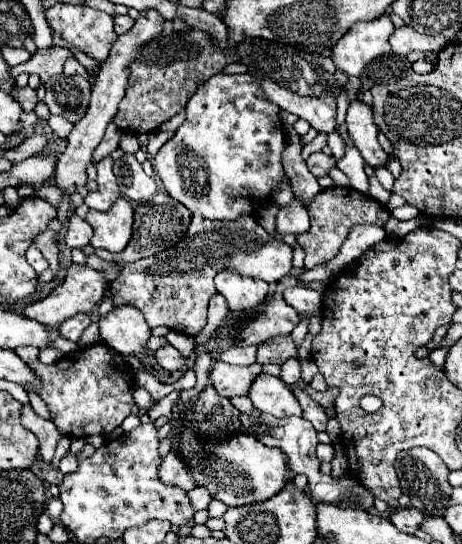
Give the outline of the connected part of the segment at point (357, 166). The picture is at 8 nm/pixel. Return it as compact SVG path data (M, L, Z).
M343 122L339 128L339 136L345 142L345 154L337 160L337 168L349 178L351 188L367 194L367 174L365 174L365 162L355 146L347 144L347 124Z

